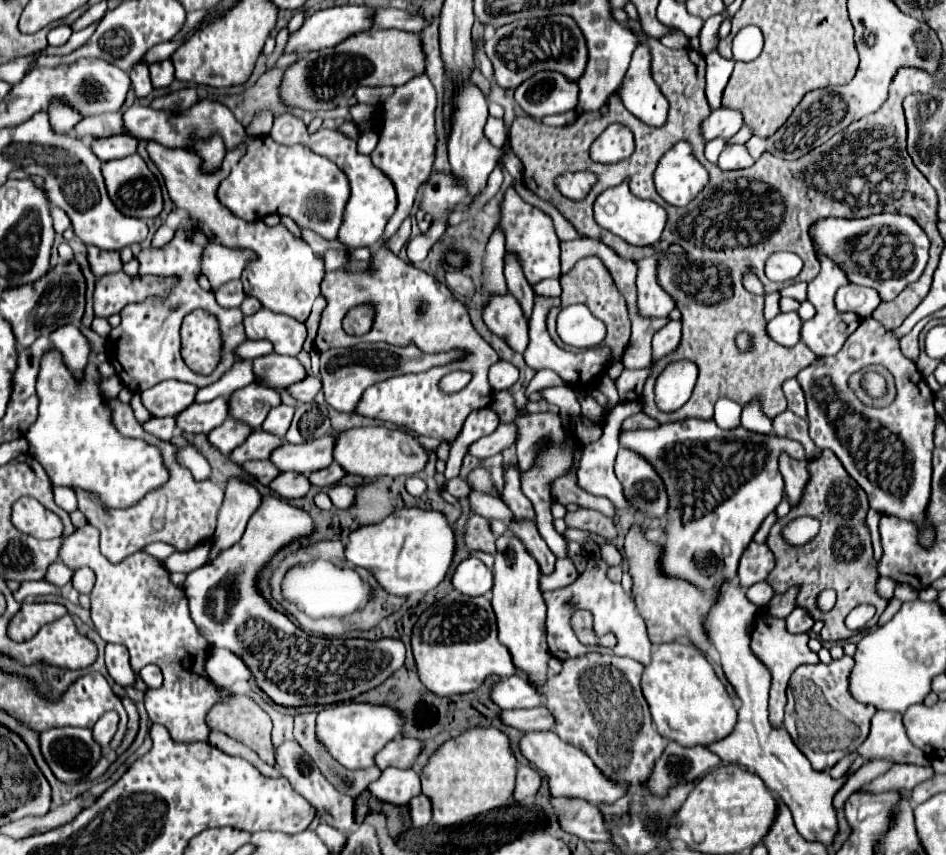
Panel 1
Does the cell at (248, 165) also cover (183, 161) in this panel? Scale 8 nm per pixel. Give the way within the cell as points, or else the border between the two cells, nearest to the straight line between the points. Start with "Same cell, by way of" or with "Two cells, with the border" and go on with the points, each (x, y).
Two cells, with the border (245, 142), (245, 155), (231, 170), (231, 174), (219, 184), (216, 197), (235, 216), (247, 222), (262, 220)

